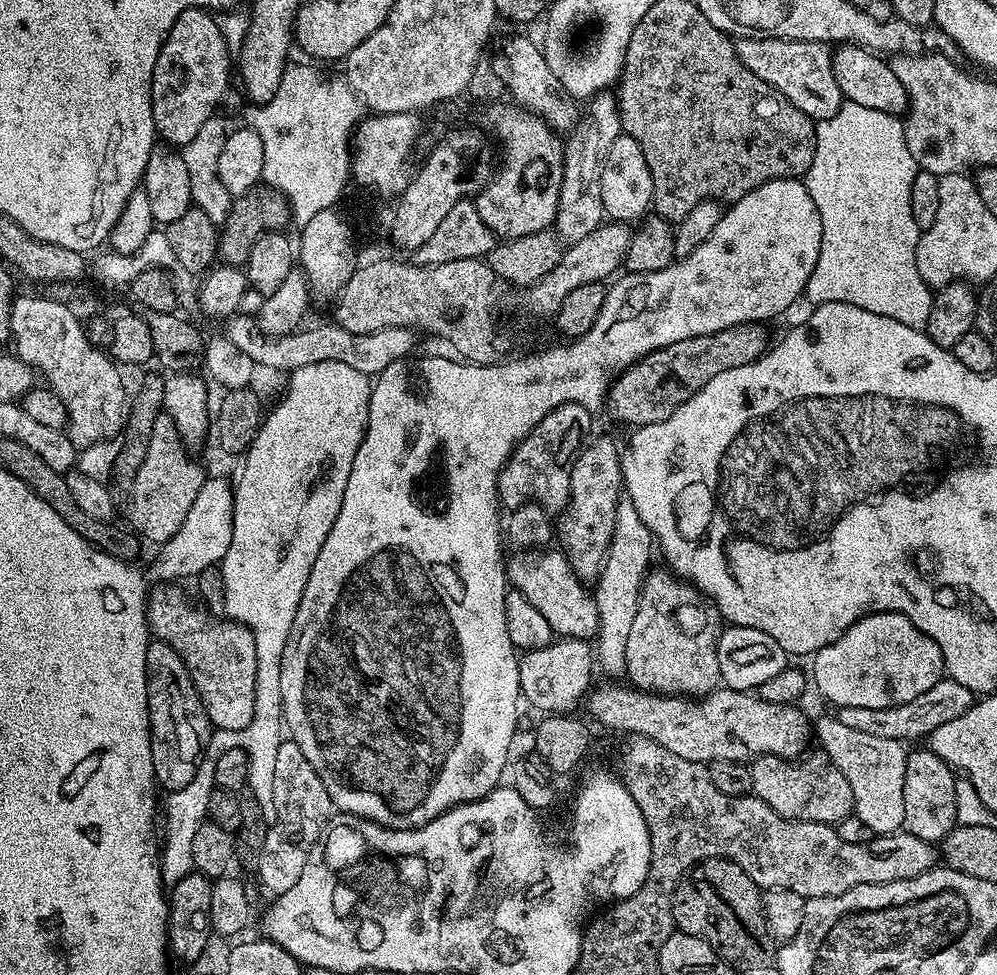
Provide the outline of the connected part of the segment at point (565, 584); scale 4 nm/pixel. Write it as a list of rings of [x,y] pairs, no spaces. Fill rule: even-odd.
[[[520,550],[506,560],[508,583],[521,592],[550,622],[557,637],[591,641],[598,630],[598,606],[595,595],[574,574],[563,551]]]

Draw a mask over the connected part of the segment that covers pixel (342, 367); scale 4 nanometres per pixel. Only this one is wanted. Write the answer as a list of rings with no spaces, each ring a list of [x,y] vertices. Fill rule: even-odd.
[[[314,362],[314,366],[302,366],[287,377],[288,389],[284,397],[276,404],[276,409],[269,411],[264,417],[254,442],[243,457],[244,469],[240,472],[240,481],[235,481],[232,497],[234,498],[234,534],[230,538],[230,550],[226,550],[218,567],[226,582],[226,606],[224,612],[227,619],[246,626],[260,628],[260,652],[262,660],[276,660],[278,650],[286,650],[288,629],[294,622],[294,614],[302,602],[302,590],[306,590],[306,582],[310,578],[310,570],[314,570],[314,558],[318,558],[318,550],[322,550],[322,542],[326,542],[326,534],[330,534],[330,526],[334,526],[334,518],[338,518],[338,510],[342,510],[342,494],[346,494],[346,481],[350,479],[350,466],[354,466],[354,454],[358,454],[358,446],[364,437],[368,425],[370,410],[370,394],[372,384],[369,377],[358,370],[346,366],[346,362]]]

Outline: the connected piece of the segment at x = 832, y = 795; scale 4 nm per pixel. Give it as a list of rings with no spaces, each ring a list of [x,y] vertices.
[[[812,755],[797,760],[784,760],[780,756],[755,757],[750,764],[752,792],[782,818],[834,826],[842,822],[842,818],[853,815],[850,782],[842,778],[842,770],[829,762],[827,756]]]

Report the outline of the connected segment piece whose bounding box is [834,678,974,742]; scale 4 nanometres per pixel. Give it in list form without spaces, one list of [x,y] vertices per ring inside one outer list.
[[[945,678],[930,686],[926,694],[918,694],[914,702],[882,710],[866,710],[866,706],[846,706],[836,708],[834,715],[845,726],[850,726],[853,730],[862,730],[862,734],[875,734],[878,738],[890,738],[901,742],[923,741],[931,732],[938,730],[938,726],[946,726],[946,722],[962,718],[962,714],[966,714],[973,703],[974,693],[966,690],[966,686]]]

